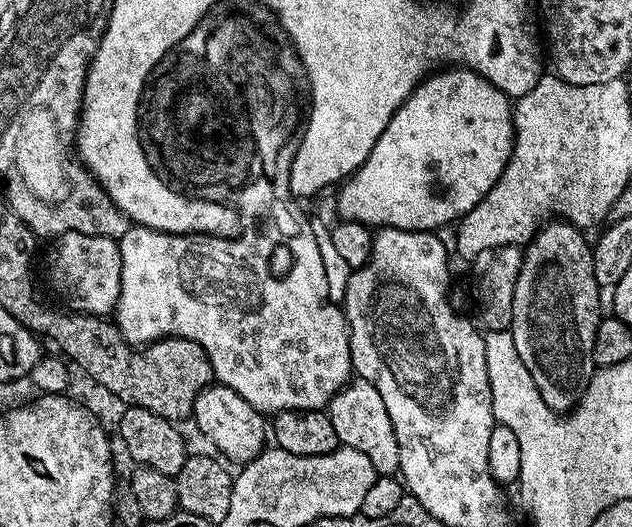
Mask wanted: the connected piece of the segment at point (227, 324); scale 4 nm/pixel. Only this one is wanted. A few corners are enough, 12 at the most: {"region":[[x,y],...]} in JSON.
{"region":[[313,222],[273,242],[130,225],[115,325],[195,340],[266,416],[354,373]]}

